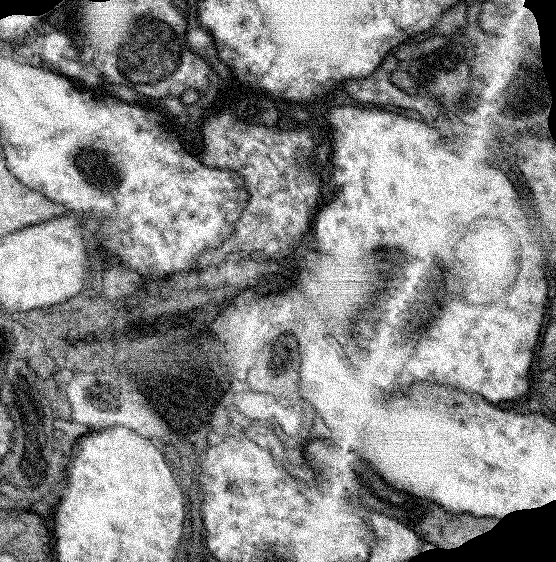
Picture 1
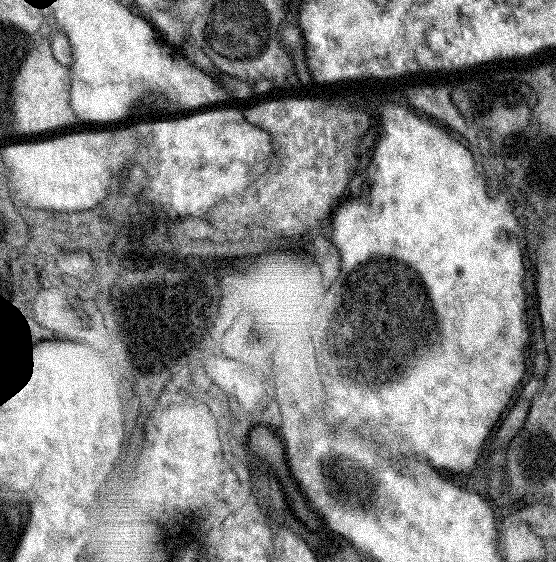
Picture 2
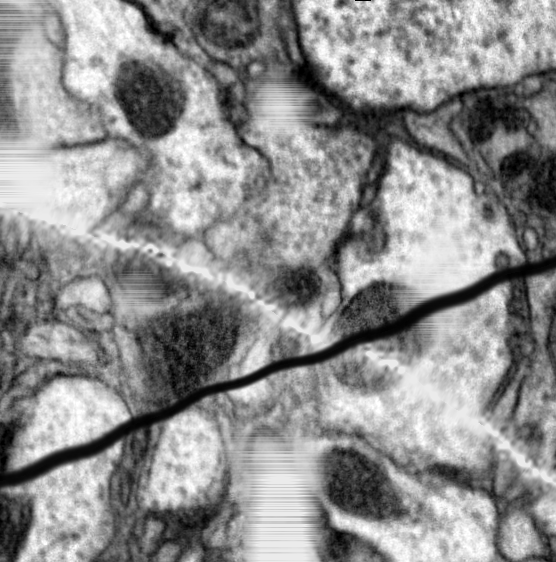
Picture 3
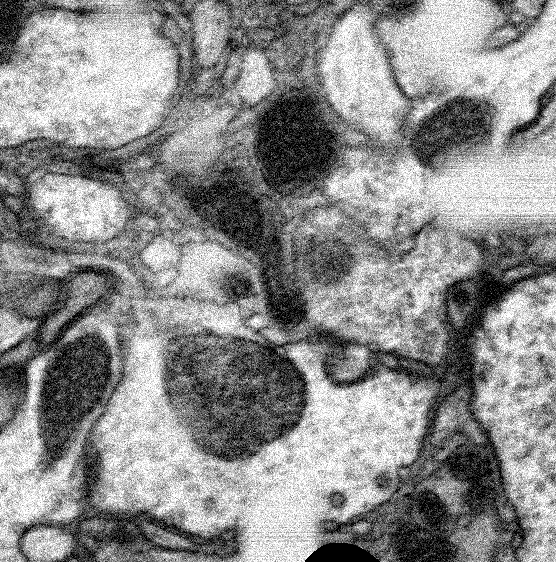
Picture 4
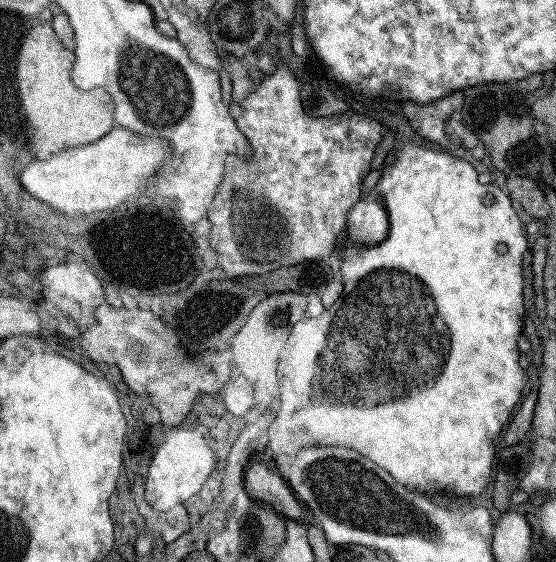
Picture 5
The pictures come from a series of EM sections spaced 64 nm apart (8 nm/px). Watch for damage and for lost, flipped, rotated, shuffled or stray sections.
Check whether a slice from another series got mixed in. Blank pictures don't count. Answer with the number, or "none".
none

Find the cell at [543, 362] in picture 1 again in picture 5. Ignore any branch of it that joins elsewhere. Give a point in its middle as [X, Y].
[521, 427]

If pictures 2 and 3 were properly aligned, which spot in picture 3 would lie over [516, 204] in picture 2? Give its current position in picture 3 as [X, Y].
[516, 226]

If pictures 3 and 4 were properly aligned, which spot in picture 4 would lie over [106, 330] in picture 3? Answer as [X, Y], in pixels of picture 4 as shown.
[225, 101]

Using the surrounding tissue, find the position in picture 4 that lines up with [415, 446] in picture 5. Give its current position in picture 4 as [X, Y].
[130, 436]

